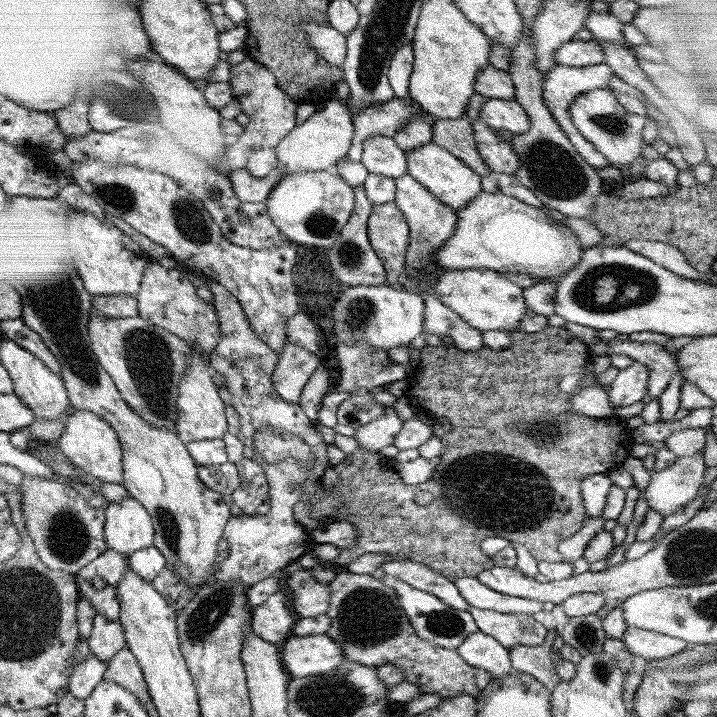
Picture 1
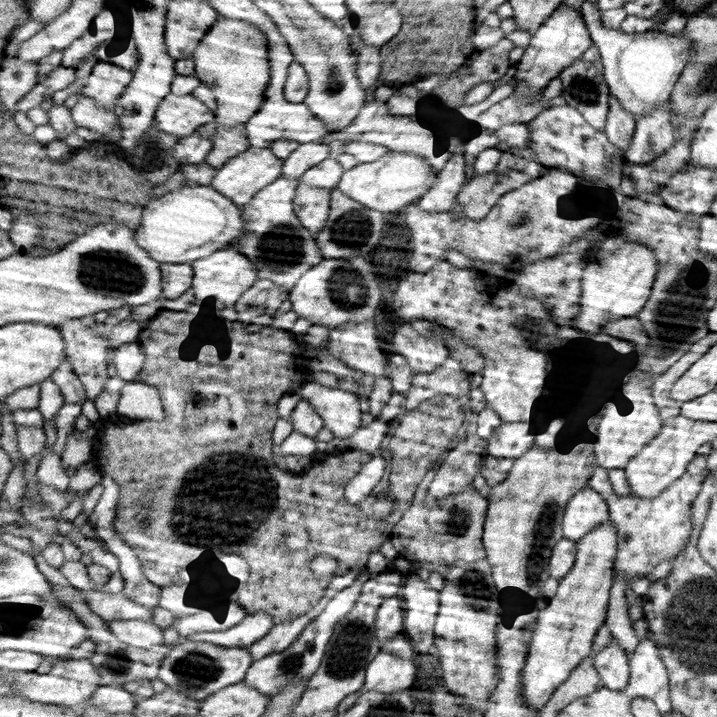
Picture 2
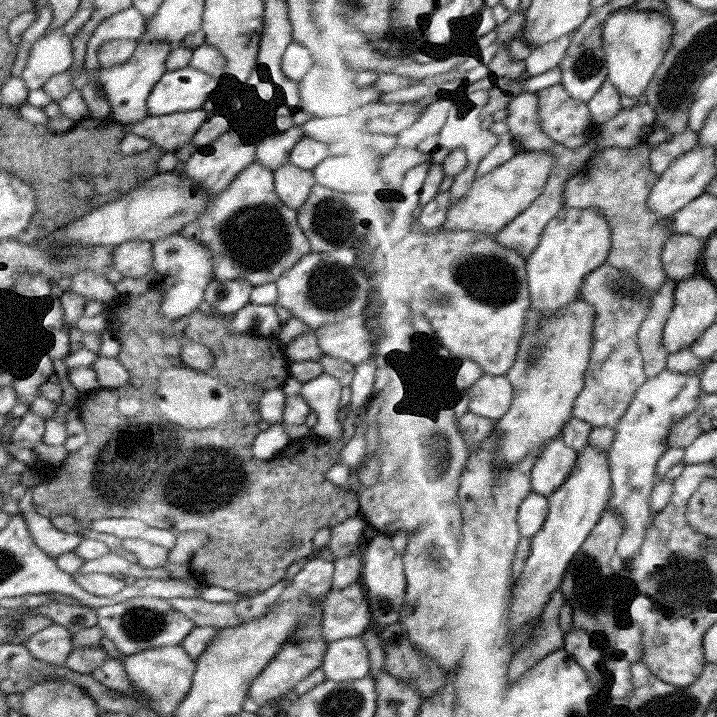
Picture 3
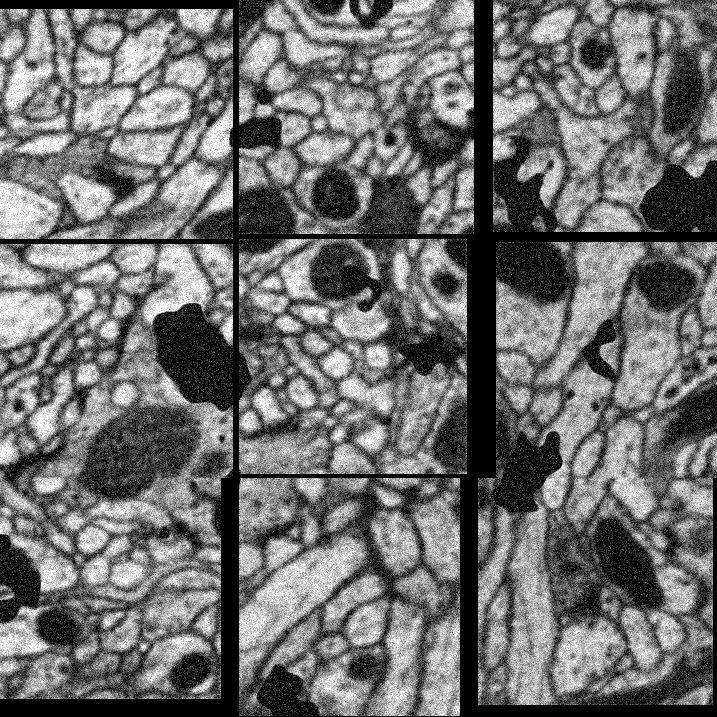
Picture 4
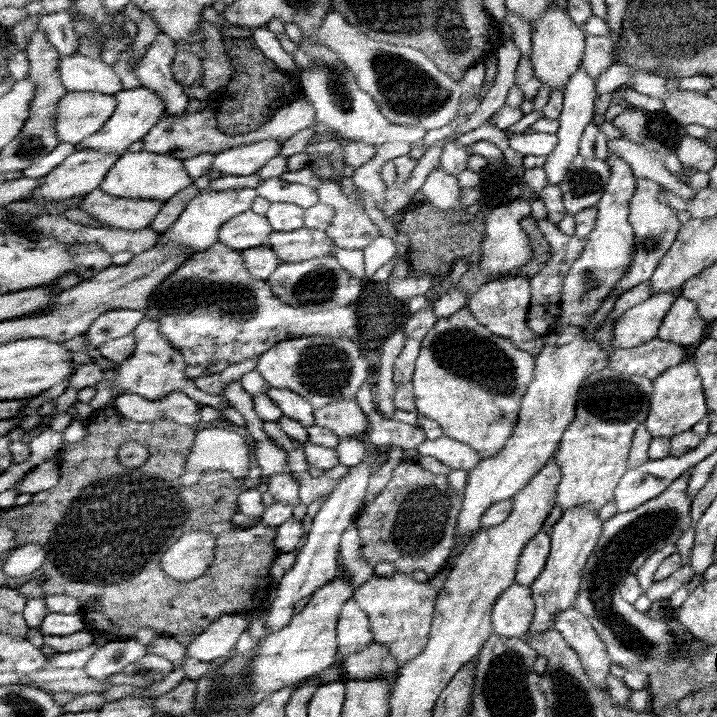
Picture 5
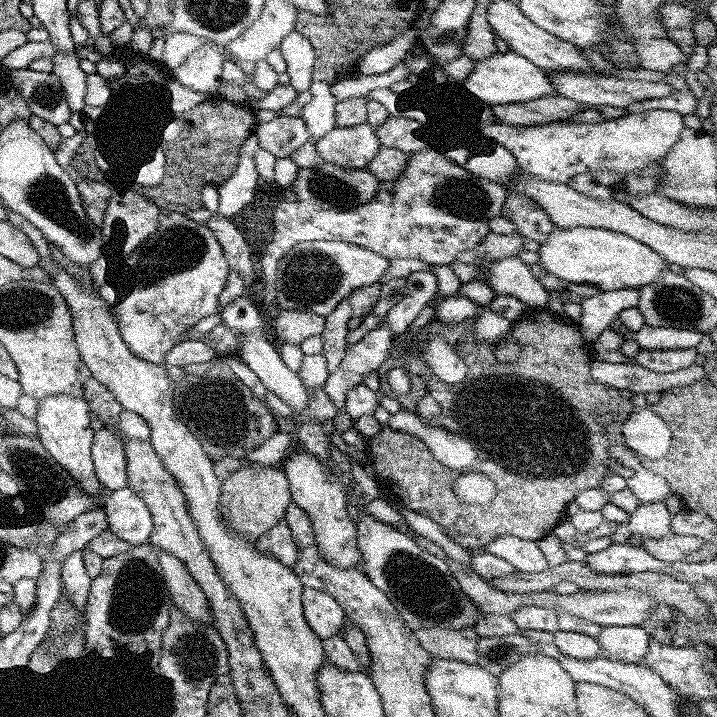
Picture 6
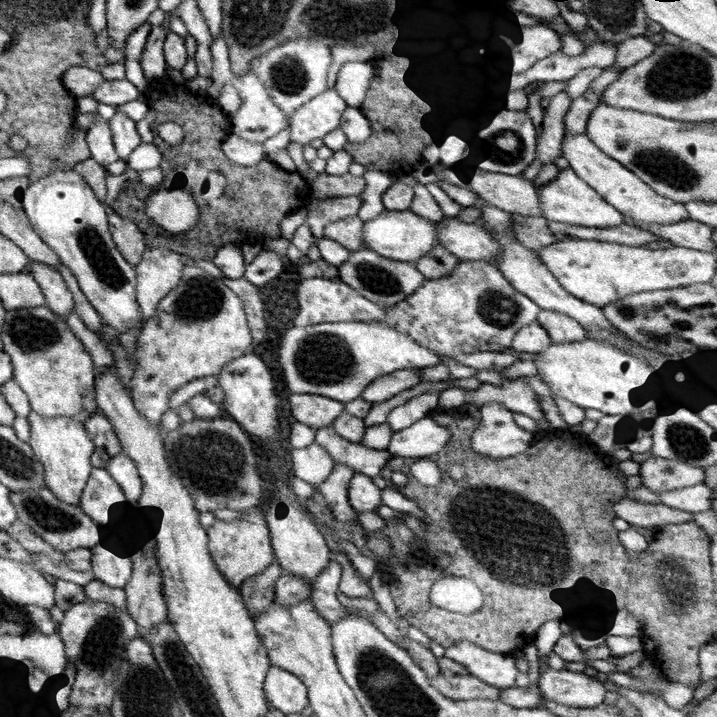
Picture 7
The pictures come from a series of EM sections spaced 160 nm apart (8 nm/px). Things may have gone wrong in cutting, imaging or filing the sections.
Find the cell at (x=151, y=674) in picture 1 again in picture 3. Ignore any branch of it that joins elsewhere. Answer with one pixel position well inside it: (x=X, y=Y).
(x=574, y=512)

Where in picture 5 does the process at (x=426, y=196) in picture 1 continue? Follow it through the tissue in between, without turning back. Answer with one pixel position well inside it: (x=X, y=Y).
(x=213, y=310)

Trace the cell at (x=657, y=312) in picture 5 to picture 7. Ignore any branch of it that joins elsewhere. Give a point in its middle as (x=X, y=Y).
(x=56, y=298)

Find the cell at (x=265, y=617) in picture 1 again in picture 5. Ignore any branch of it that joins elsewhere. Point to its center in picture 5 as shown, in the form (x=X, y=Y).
(x=355, y=633)

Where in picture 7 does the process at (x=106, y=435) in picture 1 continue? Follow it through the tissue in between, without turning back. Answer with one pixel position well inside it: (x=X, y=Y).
(x=54, y=371)

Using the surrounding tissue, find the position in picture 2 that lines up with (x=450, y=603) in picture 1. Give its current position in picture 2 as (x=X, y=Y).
(x=279, y=641)

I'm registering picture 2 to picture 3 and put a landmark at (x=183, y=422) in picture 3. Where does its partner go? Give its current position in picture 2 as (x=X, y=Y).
(x=207, y=438)

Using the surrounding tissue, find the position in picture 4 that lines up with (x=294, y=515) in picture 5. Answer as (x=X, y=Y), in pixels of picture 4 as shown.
(x=322, y=427)

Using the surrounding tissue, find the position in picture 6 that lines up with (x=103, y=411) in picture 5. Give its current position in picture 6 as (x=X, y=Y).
(x=537, y=307)

